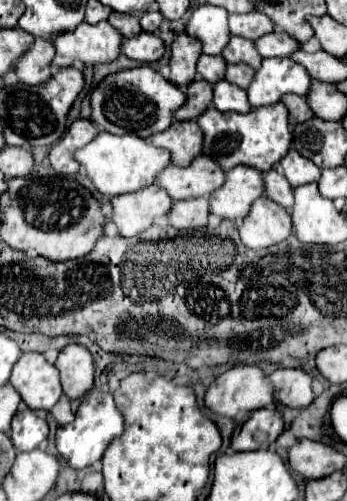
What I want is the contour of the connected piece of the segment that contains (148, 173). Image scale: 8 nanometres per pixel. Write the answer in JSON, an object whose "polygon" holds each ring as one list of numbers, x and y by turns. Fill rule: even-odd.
{"polygon":[[100,132,90,144,76,152,76,160,86,168,98,192,104,196,120,196,150,186,156,180,156,174,170,164,170,154,168,150,156,148,136,136,112,136,108,132]]}

